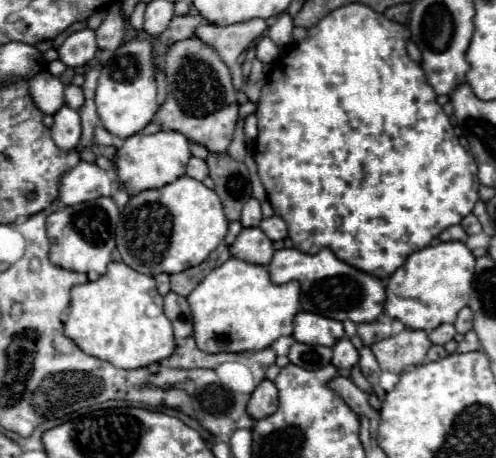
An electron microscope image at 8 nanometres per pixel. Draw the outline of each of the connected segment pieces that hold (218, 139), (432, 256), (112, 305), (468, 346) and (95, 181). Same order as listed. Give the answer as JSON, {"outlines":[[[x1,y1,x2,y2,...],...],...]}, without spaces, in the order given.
{"outlines":[[[198,36,180,40,164,54,164,74,166,102,156,110,152,122,164,130,184,134,188,140,208,148,208,152,226,154,238,118,238,102,232,72,218,52]],[[440,242,438,246,426,246,418,252,412,252,406,262,386,280,386,302,384,314,388,318,400,320,412,330,434,330,440,324,452,324,456,314,468,304,468,294,474,278,474,256,462,242]],[[110,262,108,272,98,280,72,288,64,332,82,352,126,370,160,362,176,346,172,324,162,312,162,296,156,290,154,278,132,270,124,262]],[[468,332,458,342,458,352,472,352,472,350,480,350,480,342,478,342,478,336,474,332]],[[80,160,74,168,60,176,60,196,58,200,64,206,74,206,98,196,110,196,112,174,98,168,92,162]]]}

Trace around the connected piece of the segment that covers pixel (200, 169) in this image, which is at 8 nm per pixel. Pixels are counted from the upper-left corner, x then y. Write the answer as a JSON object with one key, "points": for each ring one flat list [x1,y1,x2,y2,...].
{"points":[[192,156,190,162,188,162,188,168,186,168,186,174,194,180,204,180,208,176,208,166,206,166,204,160]]}

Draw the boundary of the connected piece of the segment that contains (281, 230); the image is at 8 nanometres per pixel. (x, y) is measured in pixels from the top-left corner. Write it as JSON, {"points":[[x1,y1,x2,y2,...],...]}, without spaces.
{"points":[[280,216,264,218,260,222,260,230,270,238,270,240,284,240,288,236,288,226]]}

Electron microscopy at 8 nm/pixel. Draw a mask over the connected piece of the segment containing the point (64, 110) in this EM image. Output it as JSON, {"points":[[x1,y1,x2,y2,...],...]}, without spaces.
{"points":[[62,106,54,114,54,124,52,124,52,138,60,150,72,150,80,142,80,114,78,110,72,110,70,106]]}

